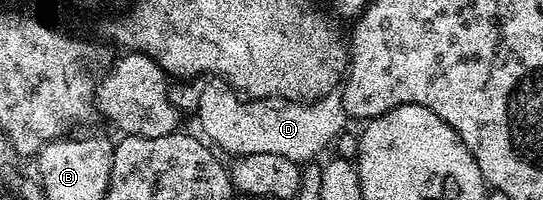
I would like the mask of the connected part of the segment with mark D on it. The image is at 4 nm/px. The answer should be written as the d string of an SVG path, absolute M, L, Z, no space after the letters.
M217 78L206 80L200 94L196 119L206 131L205 139L219 149L222 147L224 151L230 152L231 157L284 154L284 158L299 162L310 162L318 158L325 148L329 149L333 145L348 123L341 95L331 94L309 102L299 102L293 98L251 100L232 94L230 85Z

